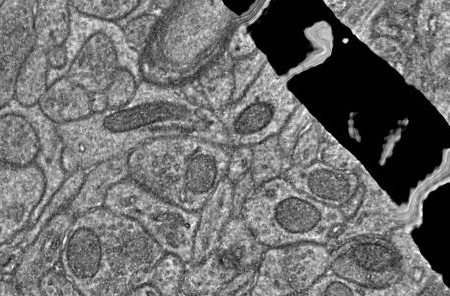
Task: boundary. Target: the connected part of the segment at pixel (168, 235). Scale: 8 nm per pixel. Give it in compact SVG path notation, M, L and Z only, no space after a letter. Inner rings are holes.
M130 177L109 188L103 207L114 214L137 220L165 253L176 255L185 265L191 264L194 235L200 223L200 211L186 211L166 200L161 202Z

